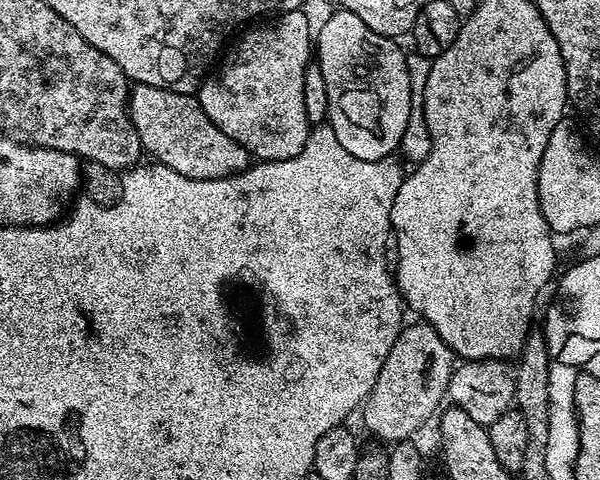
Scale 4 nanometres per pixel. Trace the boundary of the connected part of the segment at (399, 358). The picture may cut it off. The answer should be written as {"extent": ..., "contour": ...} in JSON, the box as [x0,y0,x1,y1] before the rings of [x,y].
{"extent":[363,320,453,444],"contour":[[[416,320],[413,326],[405,325],[390,348],[390,356],[386,356],[386,364],[382,364],[382,372],[378,372],[378,380],[374,380],[374,388],[363,403],[365,428],[374,437],[381,438],[384,444],[411,439],[412,433],[432,413],[435,415],[441,409],[440,401],[445,401],[453,369],[452,349],[446,340],[442,340],[438,330],[423,320]]]}

